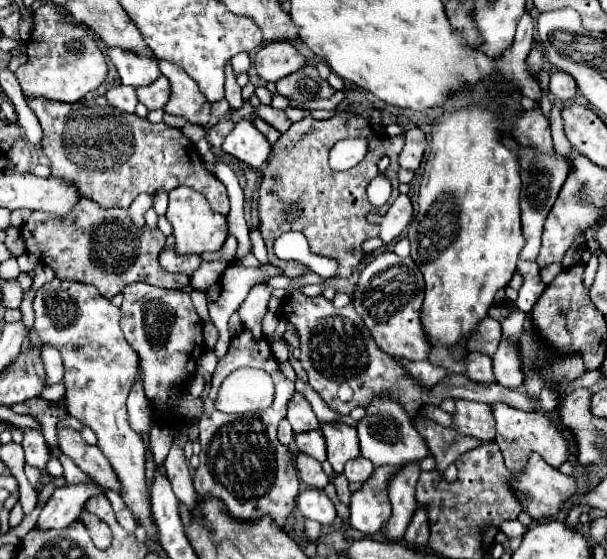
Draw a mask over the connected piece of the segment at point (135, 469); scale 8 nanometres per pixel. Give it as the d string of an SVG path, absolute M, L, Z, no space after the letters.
M52 279L36 293L34 313L34 329L40 341L56 345L62 353L68 413L96 433L100 451L108 457L122 481L124 503L134 513L138 525L142 525L148 533L156 533L144 477L146 447L138 433L130 429L130 421L126 417L126 397L138 373L138 355L124 339L118 325L120 309L102 297L94 285Z

